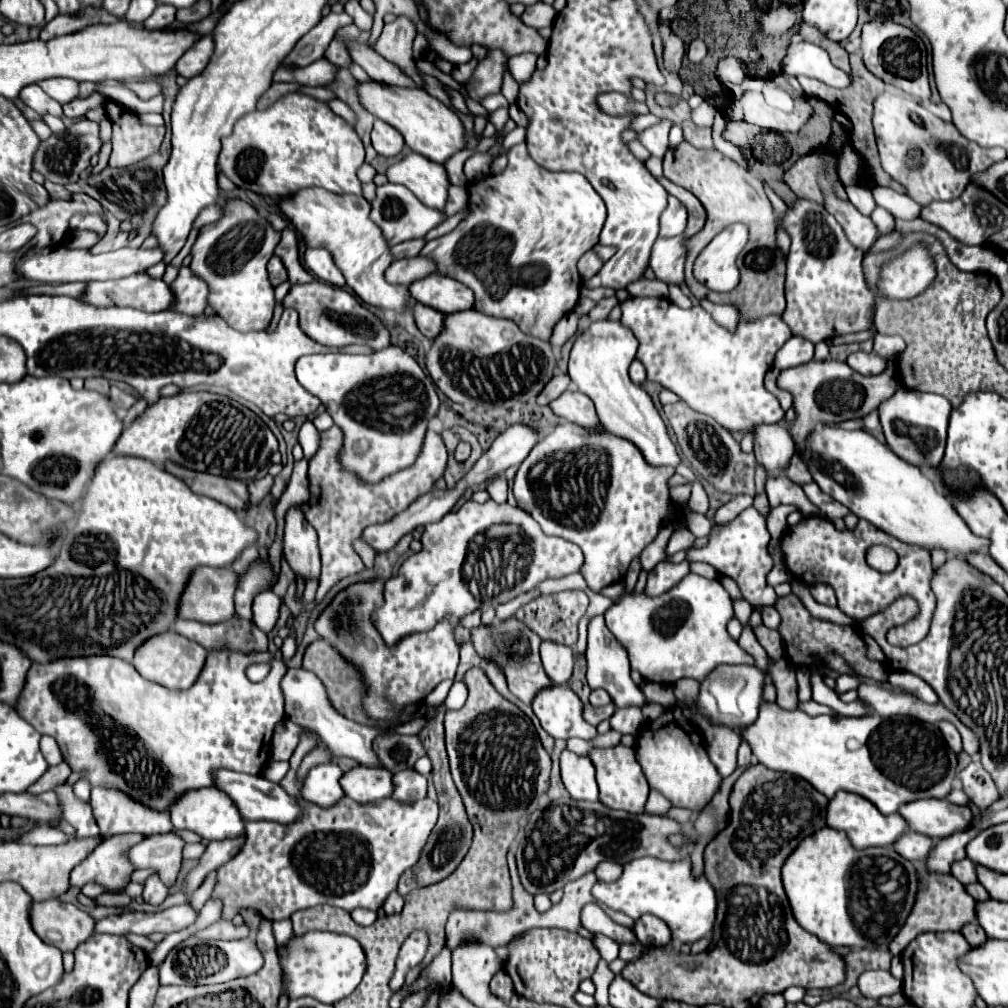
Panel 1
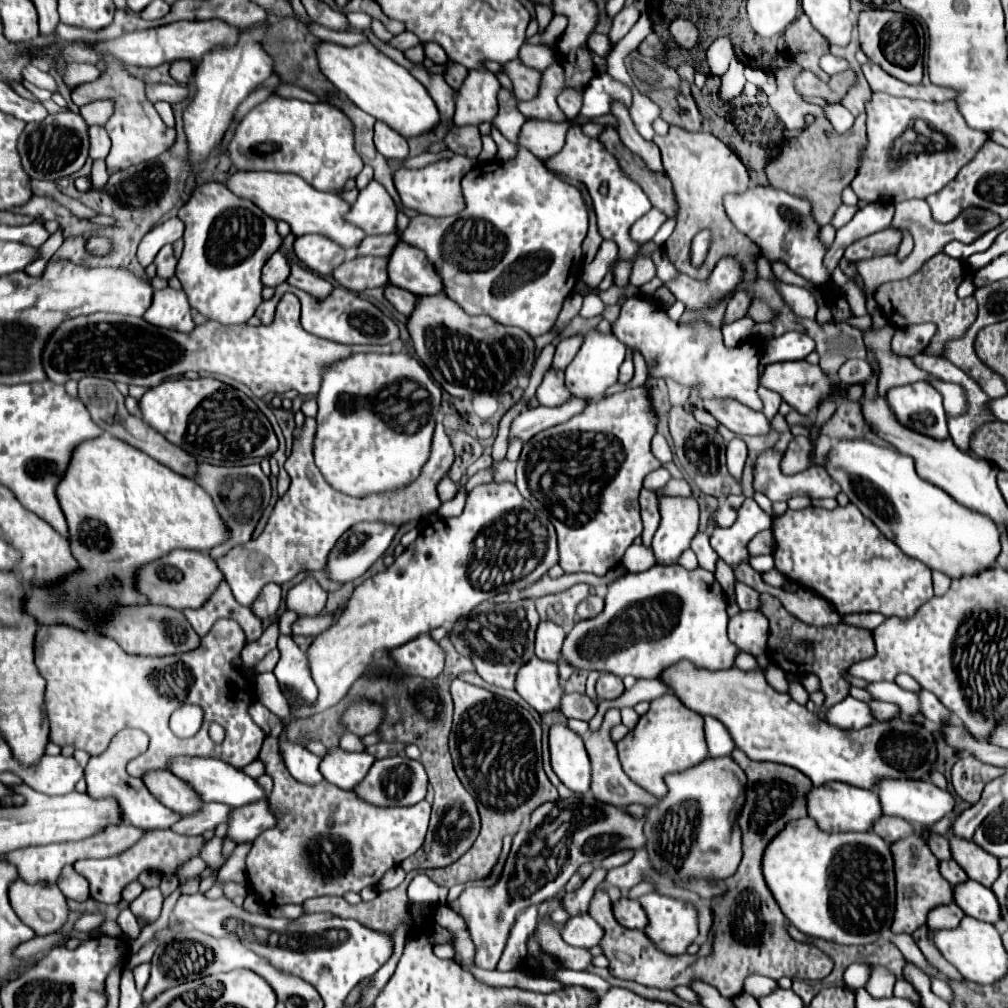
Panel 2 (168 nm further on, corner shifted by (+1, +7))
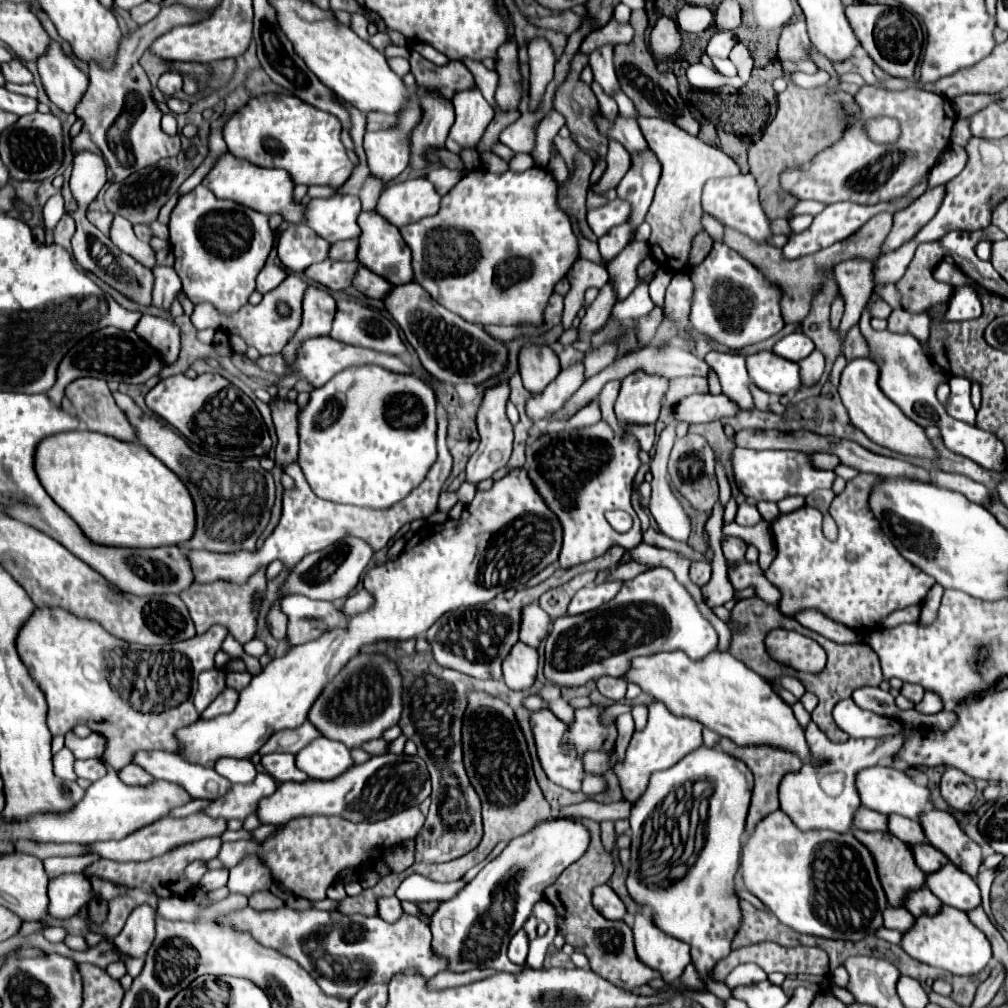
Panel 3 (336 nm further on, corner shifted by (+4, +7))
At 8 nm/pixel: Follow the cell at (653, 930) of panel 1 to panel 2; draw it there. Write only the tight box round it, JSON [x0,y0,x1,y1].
[613,898,647,930]

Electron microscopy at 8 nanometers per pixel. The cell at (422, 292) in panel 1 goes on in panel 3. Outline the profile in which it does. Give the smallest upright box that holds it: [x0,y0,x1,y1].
[358,212,414,286]

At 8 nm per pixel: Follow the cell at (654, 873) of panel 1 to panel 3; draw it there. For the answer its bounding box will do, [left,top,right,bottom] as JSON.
[632,912,690,984]

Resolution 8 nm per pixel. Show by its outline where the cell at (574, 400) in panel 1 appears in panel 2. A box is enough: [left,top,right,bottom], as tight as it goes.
[537,368,571,406]

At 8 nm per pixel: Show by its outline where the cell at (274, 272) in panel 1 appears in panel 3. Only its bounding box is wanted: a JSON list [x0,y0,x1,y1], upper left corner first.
[256,262,288,294]

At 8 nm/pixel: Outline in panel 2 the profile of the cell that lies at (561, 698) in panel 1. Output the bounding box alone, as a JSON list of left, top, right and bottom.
[515,658,561,714]

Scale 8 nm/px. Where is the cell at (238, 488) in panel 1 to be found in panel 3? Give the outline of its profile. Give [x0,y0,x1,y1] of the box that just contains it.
[66,378,138,442]

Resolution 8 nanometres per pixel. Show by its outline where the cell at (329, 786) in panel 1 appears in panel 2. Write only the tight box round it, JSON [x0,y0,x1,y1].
[279,724,323,784]

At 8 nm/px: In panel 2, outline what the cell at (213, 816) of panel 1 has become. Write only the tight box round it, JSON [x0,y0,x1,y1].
[141,770,203,816]

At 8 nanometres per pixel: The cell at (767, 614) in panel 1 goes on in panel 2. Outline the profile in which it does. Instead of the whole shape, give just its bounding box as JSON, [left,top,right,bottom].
[735,582,759,610]

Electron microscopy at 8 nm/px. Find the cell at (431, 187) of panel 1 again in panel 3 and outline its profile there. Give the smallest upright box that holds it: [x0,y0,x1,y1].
[380,178,442,226]

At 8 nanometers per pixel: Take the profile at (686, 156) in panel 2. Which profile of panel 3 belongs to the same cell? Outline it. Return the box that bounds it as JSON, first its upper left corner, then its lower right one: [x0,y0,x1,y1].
[638,118,740,274]

